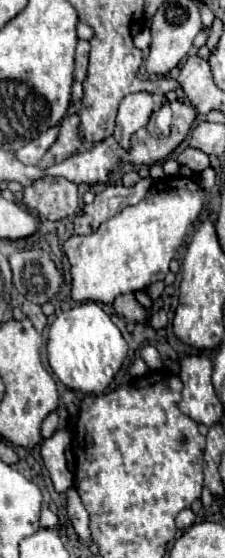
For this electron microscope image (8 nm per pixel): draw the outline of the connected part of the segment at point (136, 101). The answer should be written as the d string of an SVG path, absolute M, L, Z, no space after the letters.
M134 92L122 98L118 116L116 116L116 128L114 138L128 148L132 134L148 122L148 114L152 114L152 94L148 92Z

